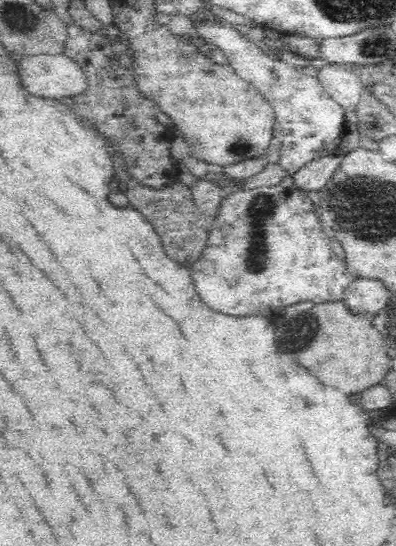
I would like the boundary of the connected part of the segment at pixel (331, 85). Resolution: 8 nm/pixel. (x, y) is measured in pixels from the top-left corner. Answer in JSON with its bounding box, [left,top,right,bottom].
[317,64,364,112]

